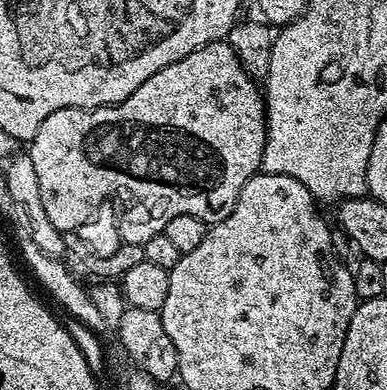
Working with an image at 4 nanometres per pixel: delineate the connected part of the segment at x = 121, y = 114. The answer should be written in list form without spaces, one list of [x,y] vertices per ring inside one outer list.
[[[228,41],[212,42],[187,56],[183,60],[175,60],[175,64],[167,64],[147,84],[139,84],[127,100],[116,102],[113,106],[96,106],[93,110],[60,110],[51,112],[47,120],[35,132],[35,136],[28,143],[27,152],[31,156],[31,164],[35,164],[35,177],[39,180],[39,196],[43,196],[43,209],[46,210],[51,224],[62,232],[76,232],[84,222],[97,212],[97,207],[102,204],[101,194],[110,194],[112,201],[119,204],[119,223],[122,242],[144,246],[151,236],[162,233],[167,220],[175,216],[199,216],[207,224],[222,222],[231,216],[231,208],[235,208],[235,200],[239,200],[239,192],[243,192],[243,184],[251,180],[251,176],[262,169],[261,157],[265,151],[265,132],[267,129],[267,111],[265,99],[258,83],[249,77],[243,68],[239,56],[229,45]]]

